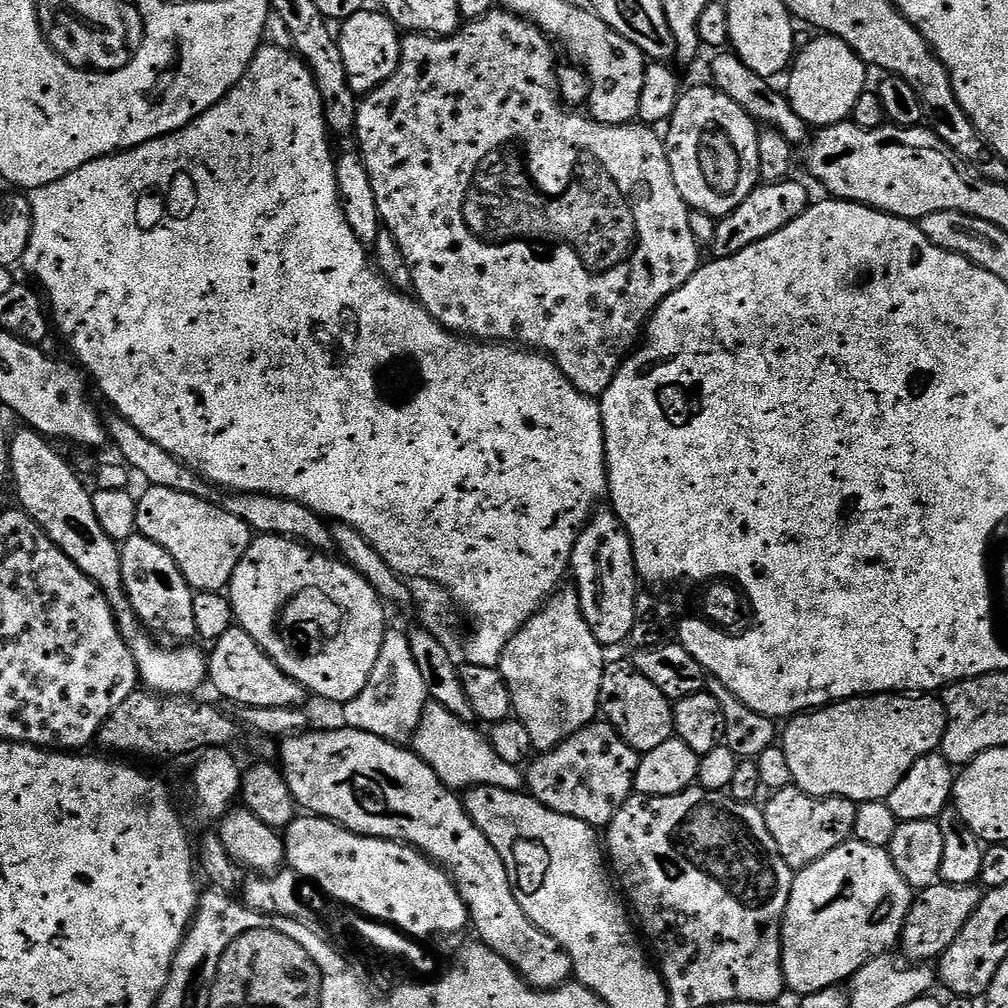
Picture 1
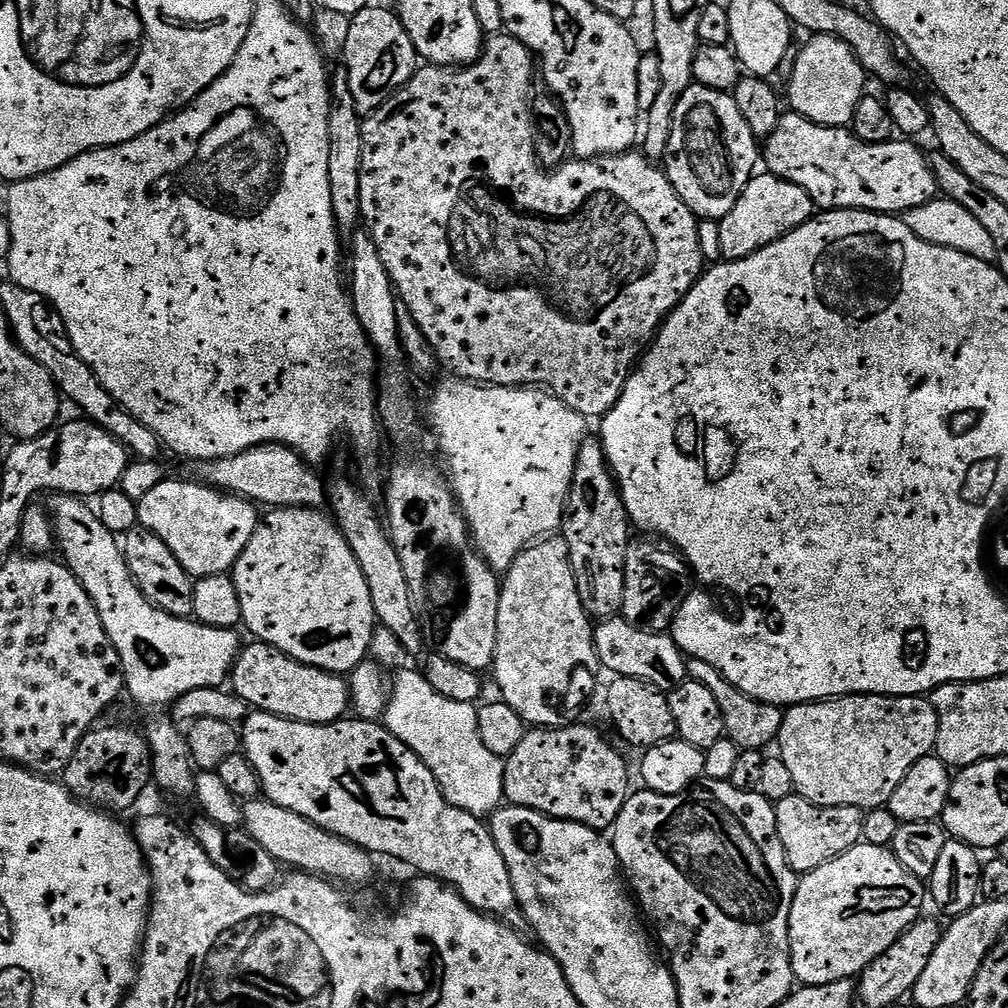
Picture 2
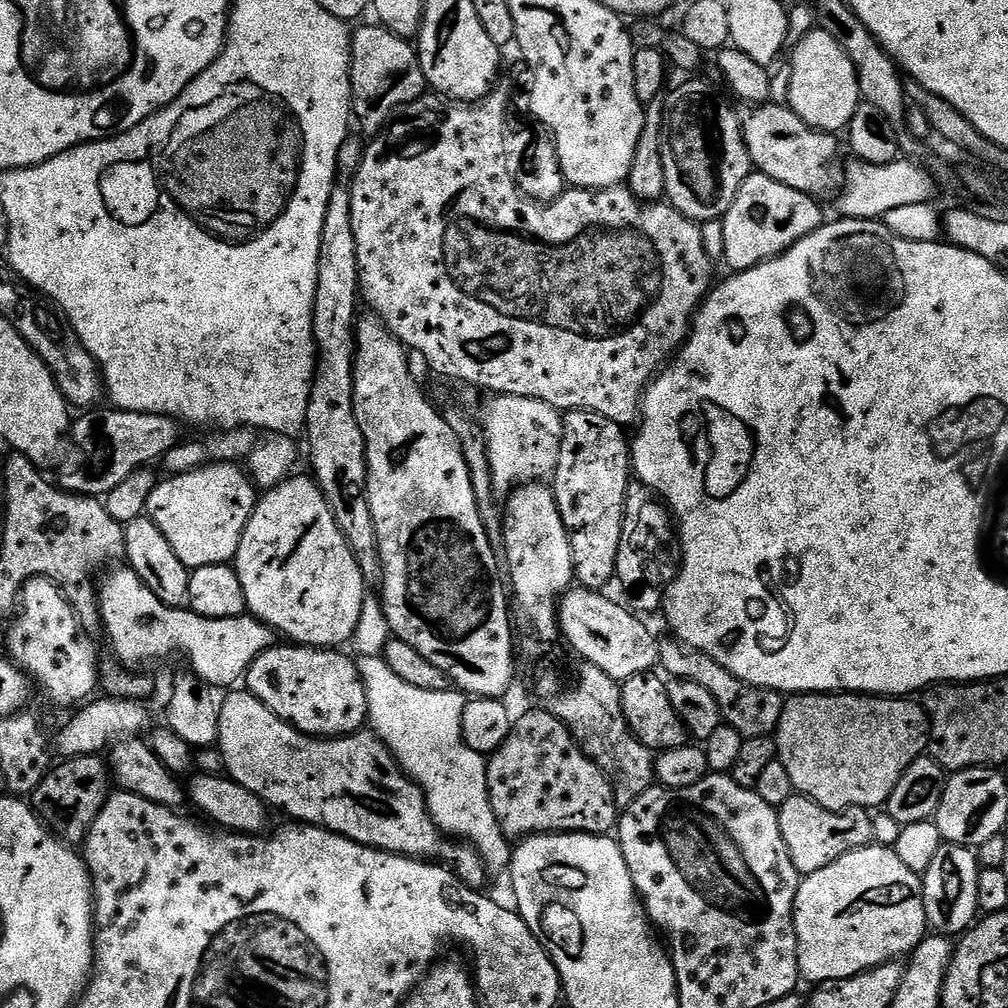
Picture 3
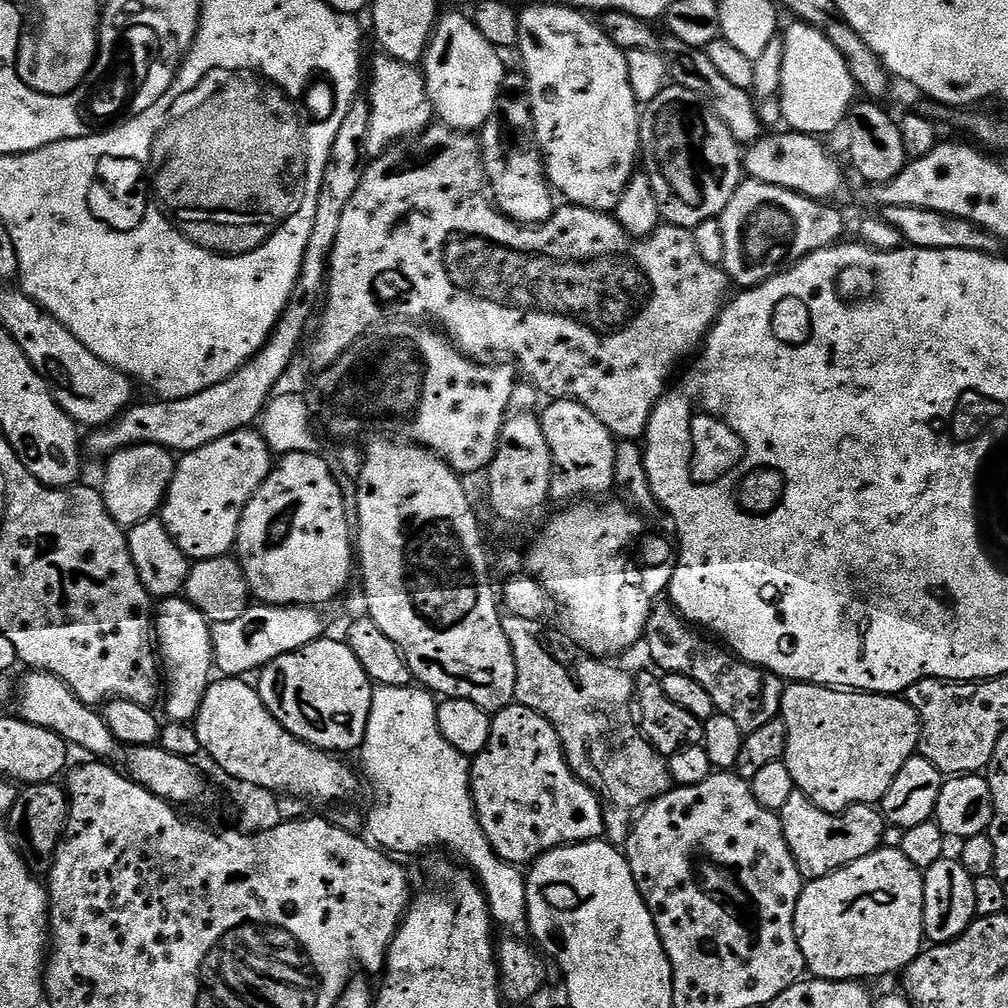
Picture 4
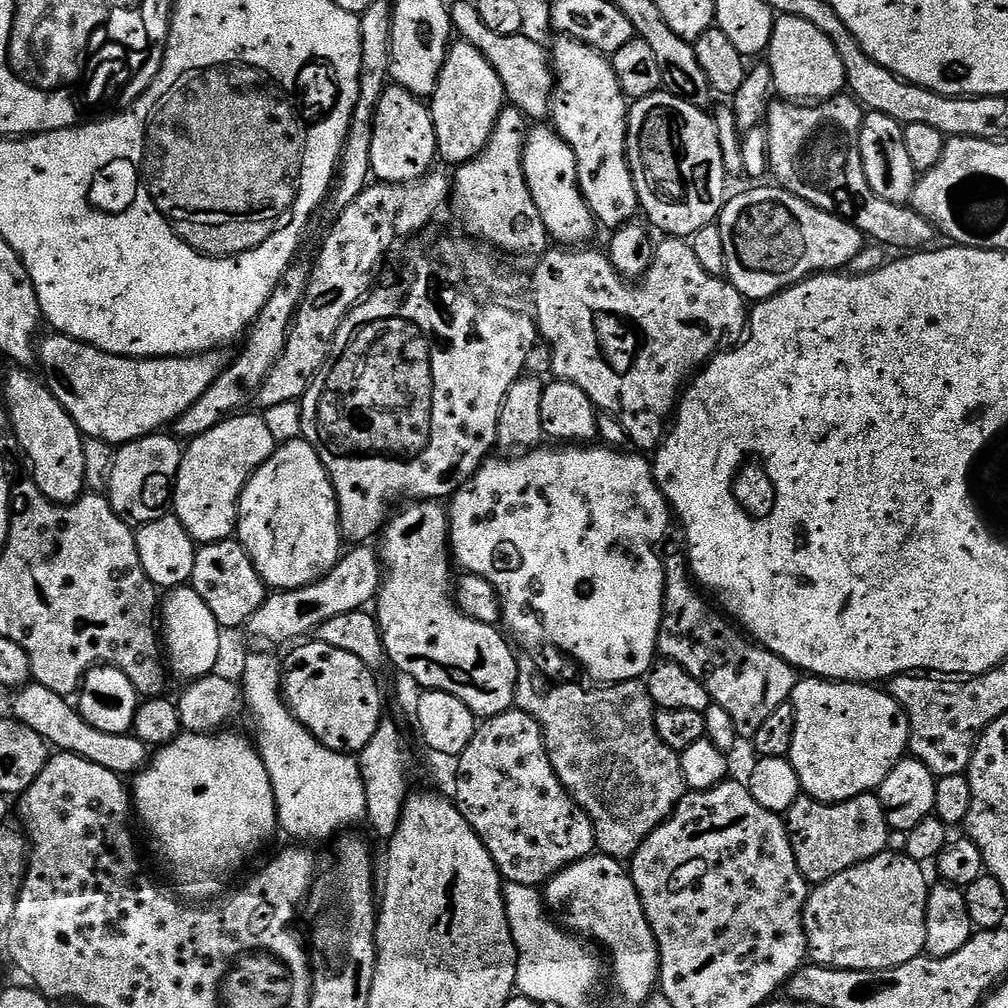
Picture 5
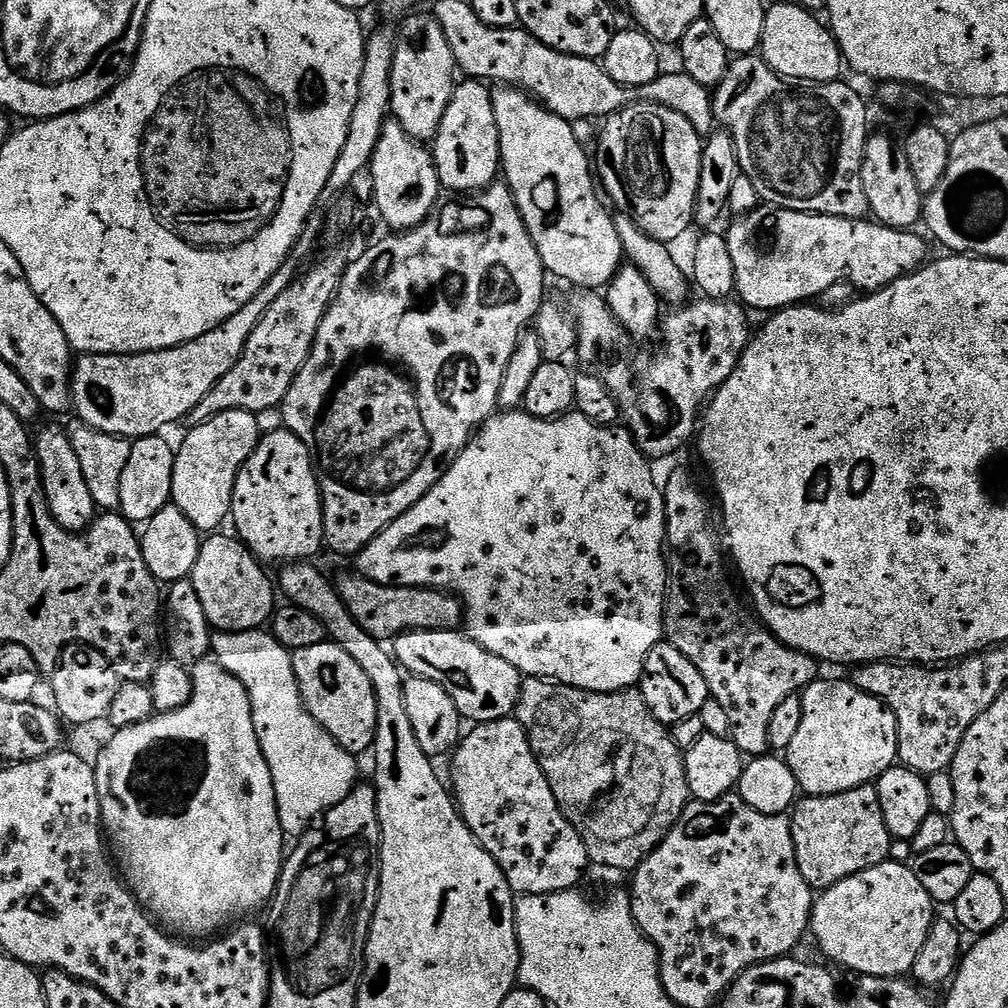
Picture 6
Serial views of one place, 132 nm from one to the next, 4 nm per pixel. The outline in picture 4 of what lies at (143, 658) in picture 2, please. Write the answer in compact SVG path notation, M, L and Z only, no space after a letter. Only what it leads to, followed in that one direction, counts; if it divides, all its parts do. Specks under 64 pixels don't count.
M253 603L234 622L212 624L213 658L215 667L220 668L225 677L244 678L264 668L274 658L290 654L310 642L321 639L324 632L324 616L319 607L303 604Z

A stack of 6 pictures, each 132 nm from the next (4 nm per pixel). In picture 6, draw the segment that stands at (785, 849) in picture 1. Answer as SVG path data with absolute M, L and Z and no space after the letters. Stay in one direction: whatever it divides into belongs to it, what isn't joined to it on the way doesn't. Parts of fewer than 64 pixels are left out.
M875 783L863 784L854 790L846 790L842 794L804 796L791 809L790 819L798 870L814 890L834 886L862 870L873 868L874 865L883 864L888 860L892 836L888 833L886 818L882 818L882 802L878 802Z

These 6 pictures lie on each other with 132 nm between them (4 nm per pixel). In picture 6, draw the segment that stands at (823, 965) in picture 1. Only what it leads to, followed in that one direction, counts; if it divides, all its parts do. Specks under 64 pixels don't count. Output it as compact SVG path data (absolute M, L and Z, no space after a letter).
M885 862L823 889L812 906L810 932L816 935L817 946L833 960L833 965L841 964L856 976L907 977L926 942L926 934L930 934L934 919L932 911L934 905L930 894L926 894L914 870L908 864Z

